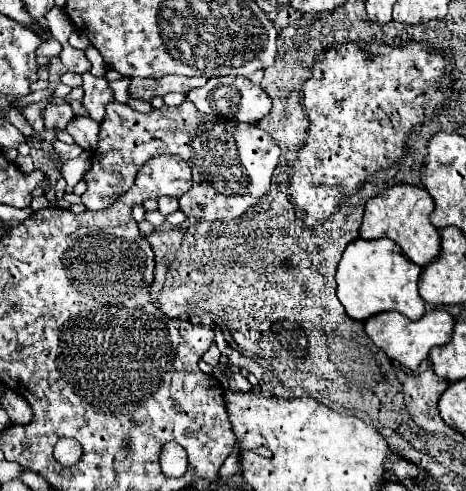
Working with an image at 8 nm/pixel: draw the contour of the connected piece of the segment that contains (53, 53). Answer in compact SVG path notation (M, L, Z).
M48 38L46 42L42 42L36 50L38 56L44 56L44 58L56 58L60 54L60 44L54 40L54 38Z

